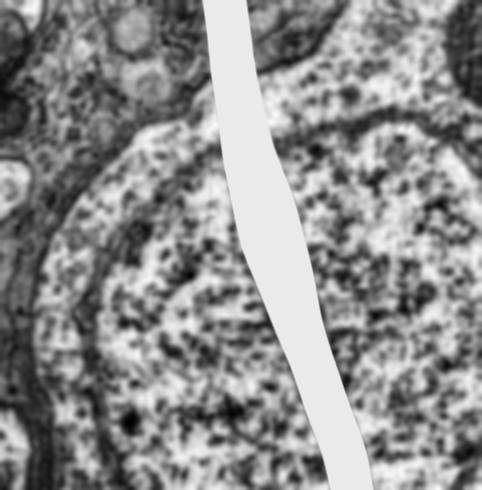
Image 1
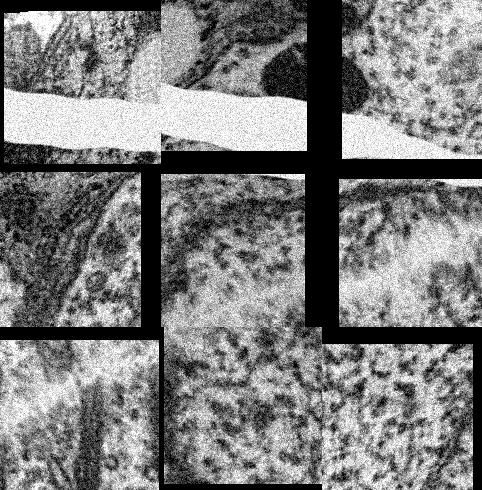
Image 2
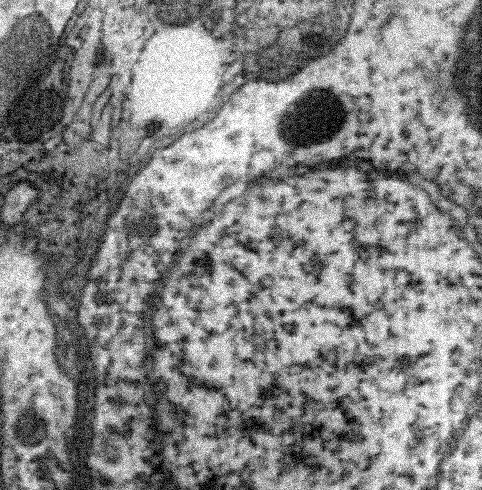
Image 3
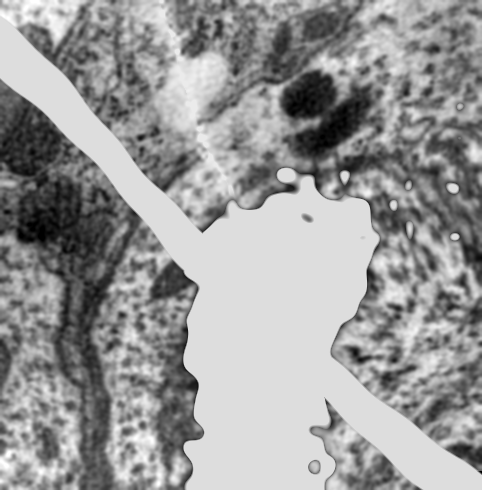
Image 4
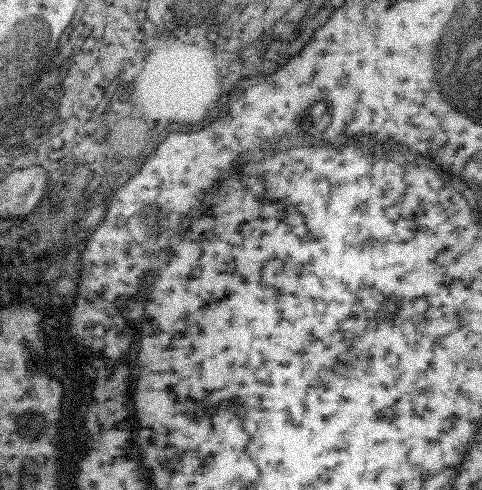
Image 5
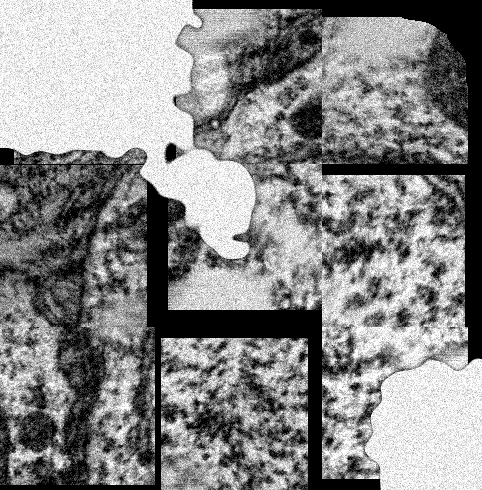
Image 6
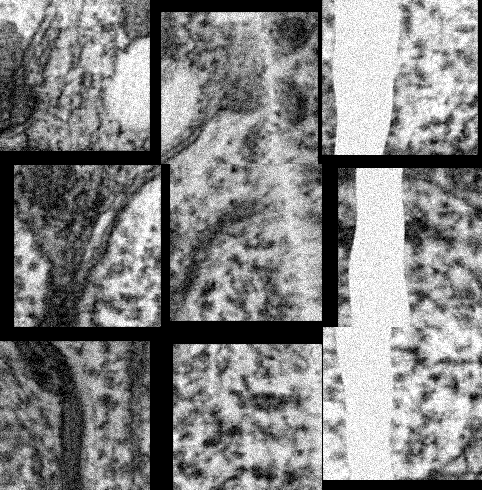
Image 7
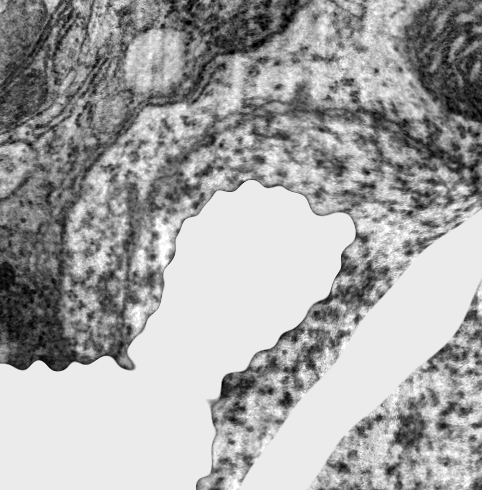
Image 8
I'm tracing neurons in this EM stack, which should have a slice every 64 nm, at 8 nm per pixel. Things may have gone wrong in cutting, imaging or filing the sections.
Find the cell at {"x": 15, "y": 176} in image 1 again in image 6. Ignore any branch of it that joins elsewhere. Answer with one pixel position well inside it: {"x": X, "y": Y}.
{"x": 0, "y": 201}

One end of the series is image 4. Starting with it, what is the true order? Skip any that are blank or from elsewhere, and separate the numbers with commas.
4, 7, 2, 3, 6, 5, 8, 1

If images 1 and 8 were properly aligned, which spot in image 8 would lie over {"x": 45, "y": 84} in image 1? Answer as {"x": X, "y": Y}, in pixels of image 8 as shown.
{"x": 64, "y": 65}

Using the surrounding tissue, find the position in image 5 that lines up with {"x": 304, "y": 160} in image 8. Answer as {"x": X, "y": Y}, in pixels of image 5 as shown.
{"x": 318, "y": 183}

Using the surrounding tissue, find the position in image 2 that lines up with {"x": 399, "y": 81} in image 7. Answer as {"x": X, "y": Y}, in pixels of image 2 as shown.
{"x": 397, "y": 90}

